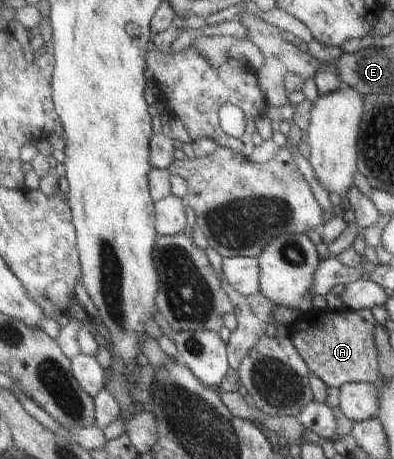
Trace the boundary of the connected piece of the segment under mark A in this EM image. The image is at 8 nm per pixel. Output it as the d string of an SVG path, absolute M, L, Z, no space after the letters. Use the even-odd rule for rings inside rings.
M368 309L307 310L286 326L287 337L300 359L326 388L338 388L344 383L378 381L376 349L372 341L375 320Z

